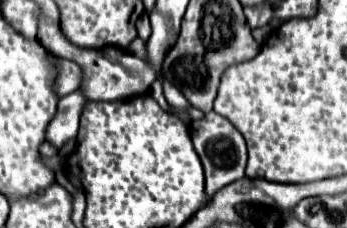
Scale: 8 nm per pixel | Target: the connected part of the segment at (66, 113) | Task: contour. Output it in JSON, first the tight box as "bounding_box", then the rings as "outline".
{"bounding_box":[47,90,89,148],"outline":[[[75,90],[69,96],[63,96],[59,100],[57,114],[55,114],[55,118],[51,120],[51,124],[47,128],[47,140],[51,144],[61,148],[61,144],[65,144],[67,140],[77,136],[79,116],[81,116],[87,102],[89,100],[83,96],[83,90]]]}

